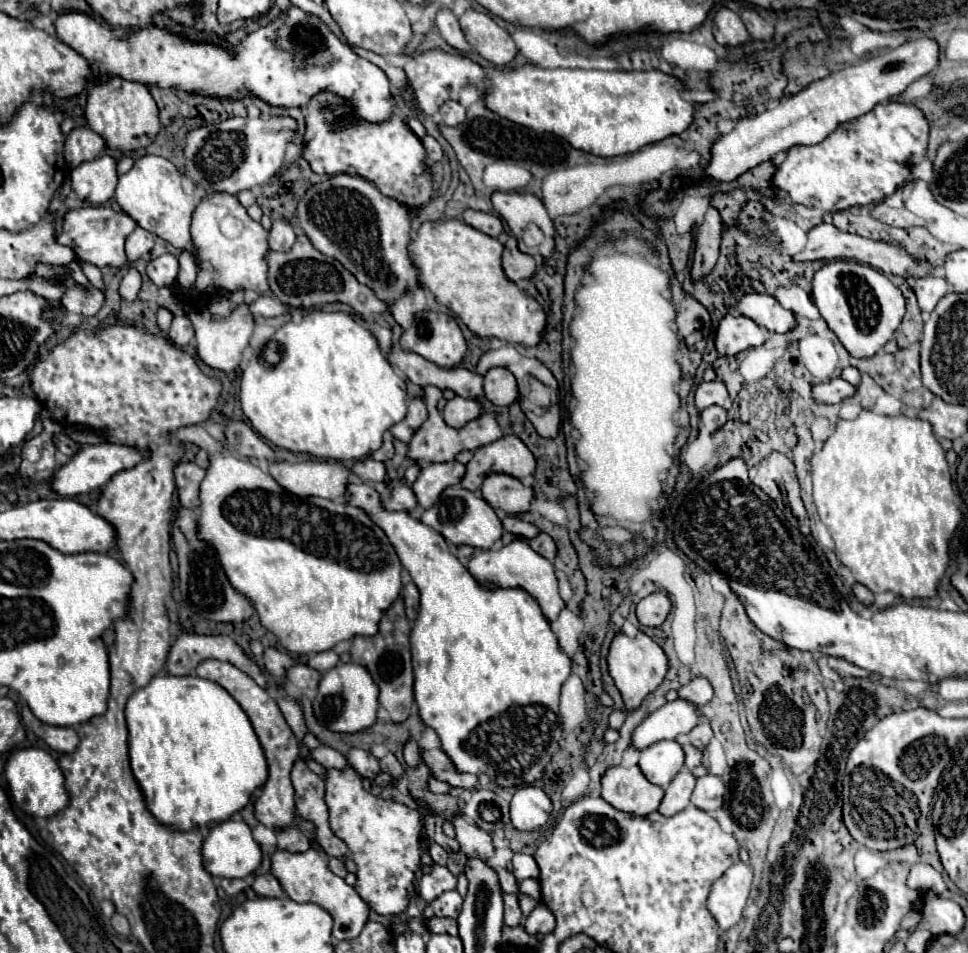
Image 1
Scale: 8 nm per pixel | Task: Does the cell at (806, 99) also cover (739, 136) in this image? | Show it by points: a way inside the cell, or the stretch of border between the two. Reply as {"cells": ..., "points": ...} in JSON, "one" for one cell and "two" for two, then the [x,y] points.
{"cells":"one","points":[[772,123]]}

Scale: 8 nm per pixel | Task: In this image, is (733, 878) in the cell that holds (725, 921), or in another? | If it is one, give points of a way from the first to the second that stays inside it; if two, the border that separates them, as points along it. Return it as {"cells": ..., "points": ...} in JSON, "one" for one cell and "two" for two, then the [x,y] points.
{"cells":"one","points":[[733,918]]}

